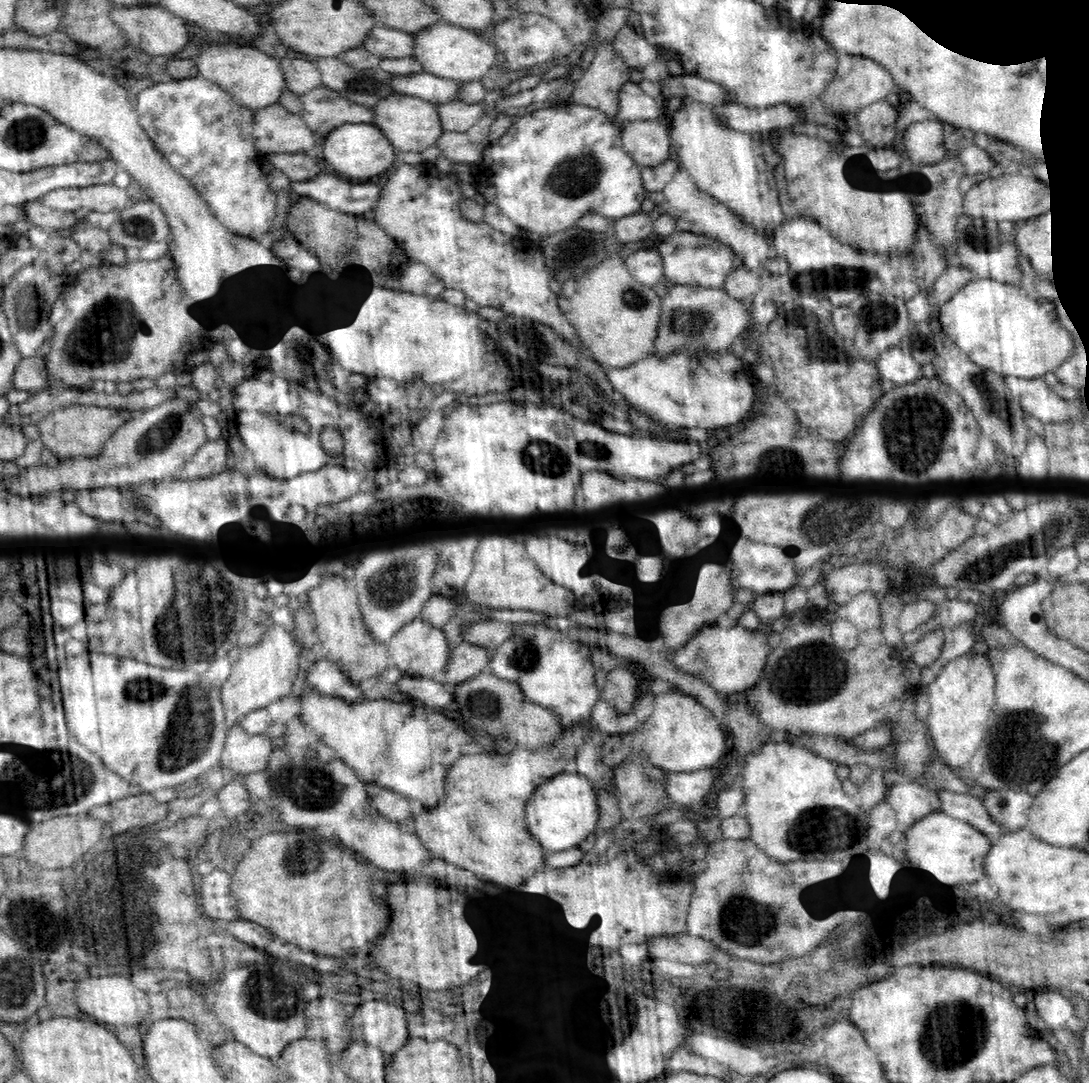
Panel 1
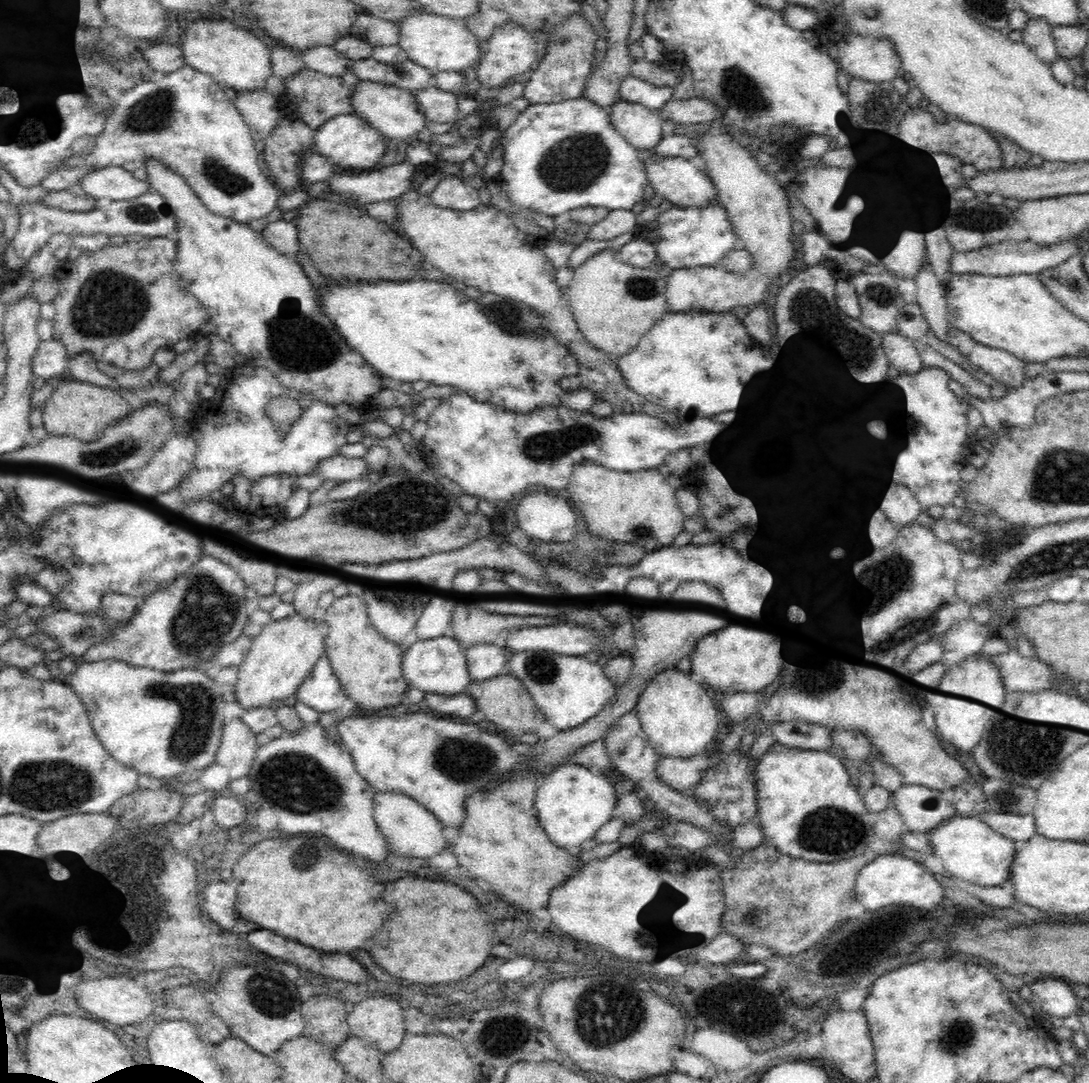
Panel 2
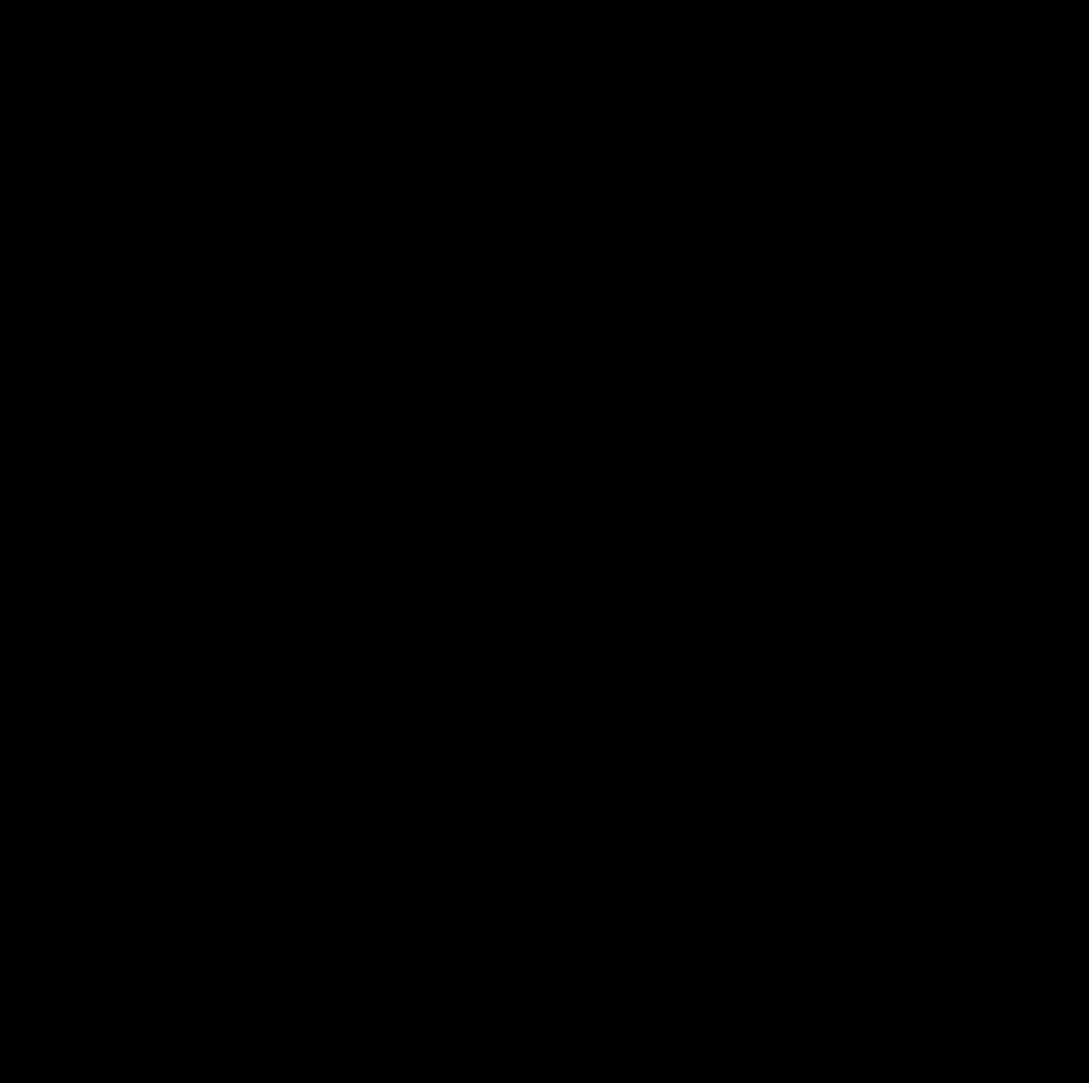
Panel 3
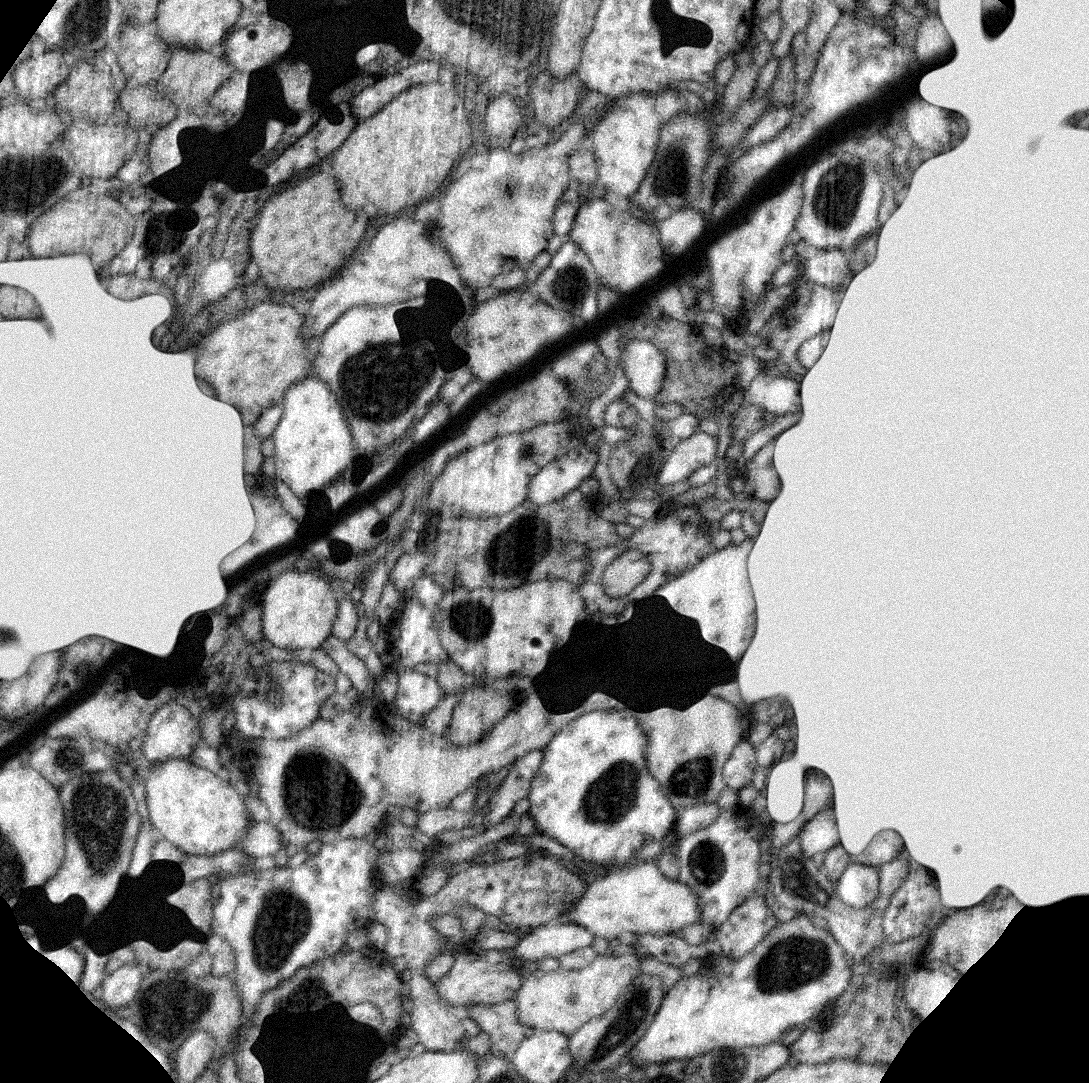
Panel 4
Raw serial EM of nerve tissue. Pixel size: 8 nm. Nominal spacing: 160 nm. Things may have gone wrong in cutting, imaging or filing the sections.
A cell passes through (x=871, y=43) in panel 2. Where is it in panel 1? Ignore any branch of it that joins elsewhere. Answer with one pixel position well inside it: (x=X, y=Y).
(x=859, y=82)

